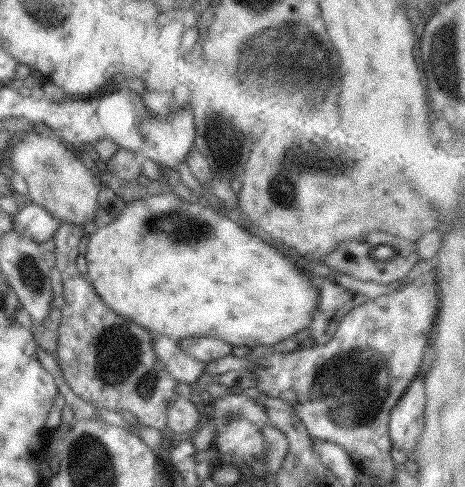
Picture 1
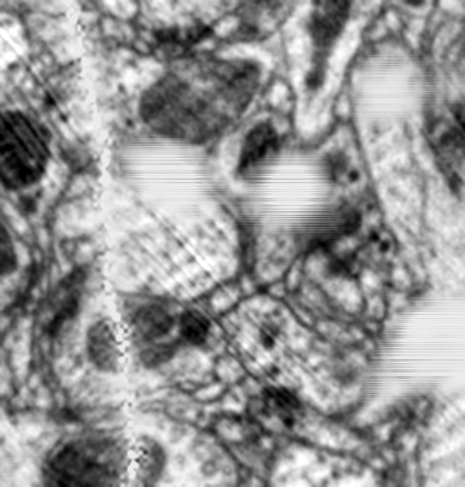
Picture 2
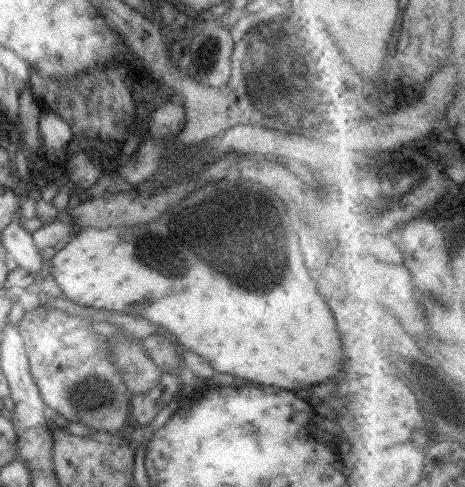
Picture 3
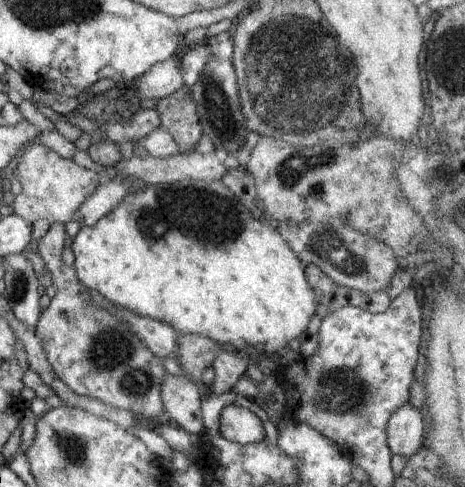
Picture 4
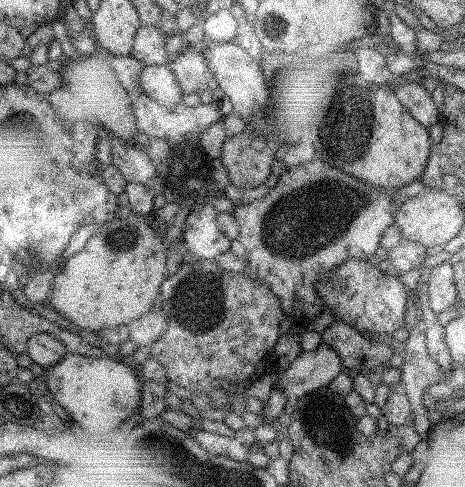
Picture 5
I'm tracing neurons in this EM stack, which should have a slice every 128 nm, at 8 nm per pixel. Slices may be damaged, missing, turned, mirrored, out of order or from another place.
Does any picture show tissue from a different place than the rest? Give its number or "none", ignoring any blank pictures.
5

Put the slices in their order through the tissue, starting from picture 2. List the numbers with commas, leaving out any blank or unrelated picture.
2, 1, 4, 3

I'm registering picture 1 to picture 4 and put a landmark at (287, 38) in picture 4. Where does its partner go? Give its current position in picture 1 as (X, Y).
(275, 38)

